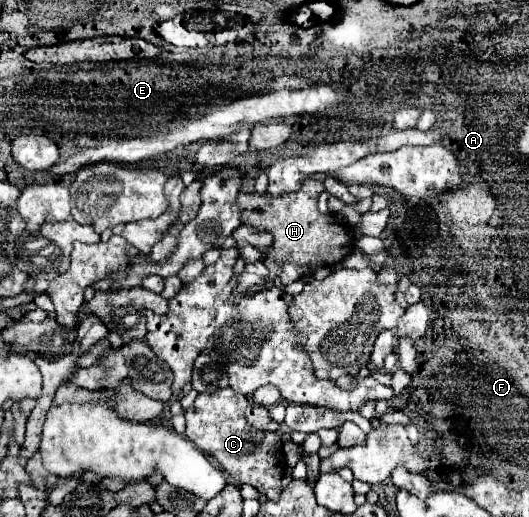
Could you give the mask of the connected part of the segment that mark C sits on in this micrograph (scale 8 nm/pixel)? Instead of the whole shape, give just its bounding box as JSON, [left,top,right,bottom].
[185,388,285,500]

